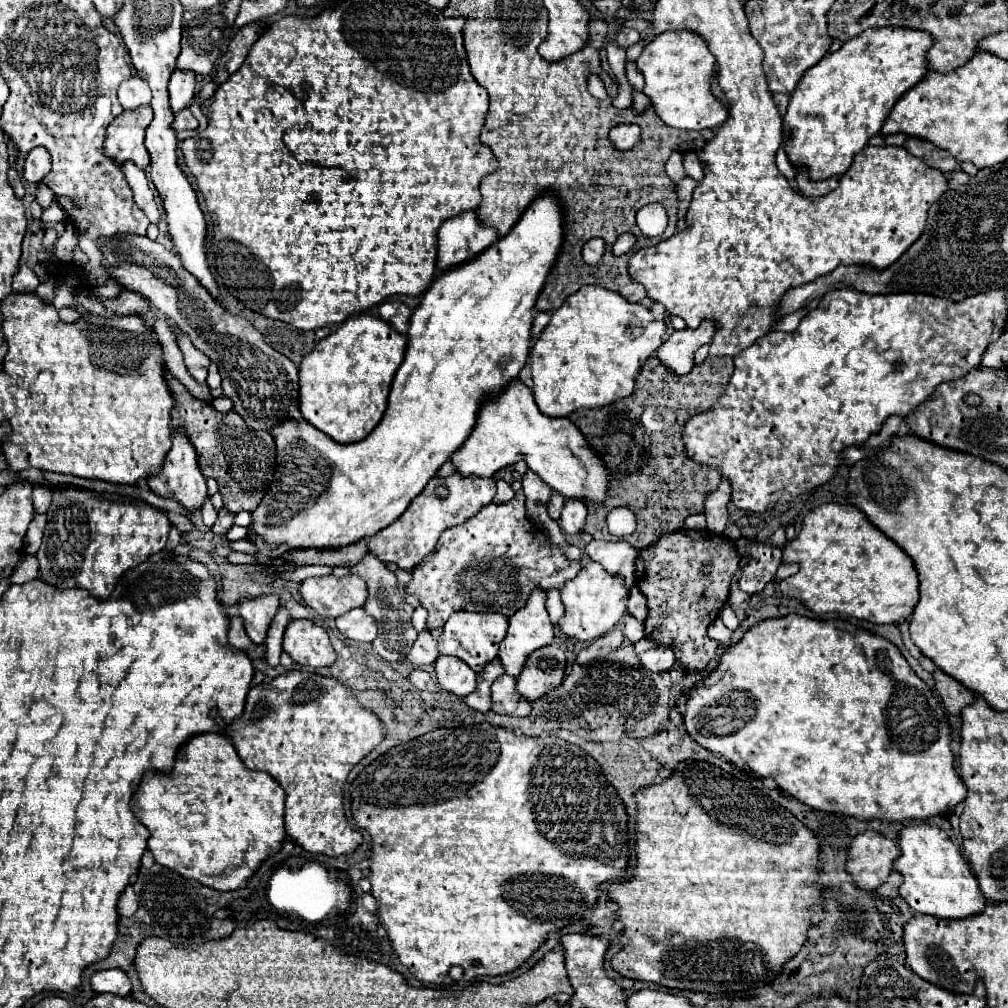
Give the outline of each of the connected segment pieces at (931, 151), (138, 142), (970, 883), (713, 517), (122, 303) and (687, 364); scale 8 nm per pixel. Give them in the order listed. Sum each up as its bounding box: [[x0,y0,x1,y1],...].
[[903,138,957,174],[105,104,153,168],[895,826,985,920],[705,480,729,534],[103,288,147,314],[657,322,713,376]]

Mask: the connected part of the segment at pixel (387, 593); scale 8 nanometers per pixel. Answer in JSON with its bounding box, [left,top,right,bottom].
[351,554,417,662]

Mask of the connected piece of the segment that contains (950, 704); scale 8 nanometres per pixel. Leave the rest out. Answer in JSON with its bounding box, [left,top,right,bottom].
[935,670,975,716]

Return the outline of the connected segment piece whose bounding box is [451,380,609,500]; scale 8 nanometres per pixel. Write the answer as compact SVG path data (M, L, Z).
M513 380L505 386L499 396L487 398L477 412L477 422L469 438L461 444L459 450L451 456L455 470L467 478L491 478L501 468L513 466L523 460L529 470L541 476L555 492L579 500L603 500L605 498L605 484L607 472L601 468L601 460L593 456L593 450L587 448L585 436L581 436L579 428L569 418L551 418L539 412L535 406L531 390Z

